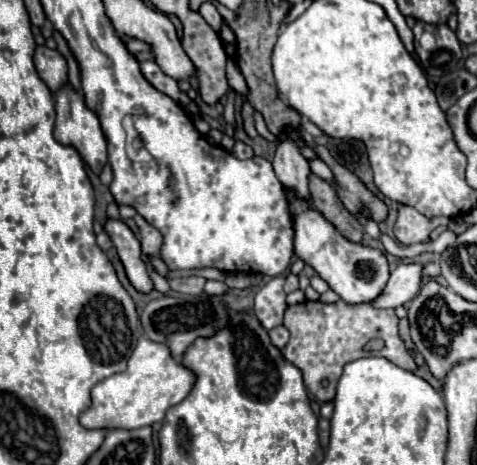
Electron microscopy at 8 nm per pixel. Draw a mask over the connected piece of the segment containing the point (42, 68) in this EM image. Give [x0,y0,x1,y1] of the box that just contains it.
[34,45,68,91]

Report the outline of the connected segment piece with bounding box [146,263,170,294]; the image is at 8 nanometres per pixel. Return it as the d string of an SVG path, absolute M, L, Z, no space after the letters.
M146 263L147 266L147 270L149 272L149 275L153 281L154 284L154 288L161 292L161 293L168 293L170 291L170 285L167 281L167 279L165 279L164 277L162 277L161 275L159 275L150 264Z

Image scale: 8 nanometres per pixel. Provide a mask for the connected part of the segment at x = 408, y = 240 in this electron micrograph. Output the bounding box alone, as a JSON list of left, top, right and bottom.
[394,205,448,245]

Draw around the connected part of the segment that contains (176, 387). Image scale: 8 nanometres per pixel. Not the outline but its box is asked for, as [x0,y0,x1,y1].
[80,337,194,429]

